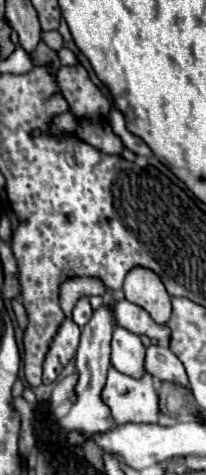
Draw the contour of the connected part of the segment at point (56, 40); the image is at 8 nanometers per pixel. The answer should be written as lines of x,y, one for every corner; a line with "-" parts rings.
57,30
42,31
42,40
47,46
55,51
59,50
63,46
63,39

